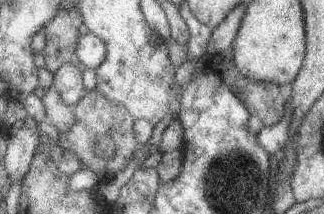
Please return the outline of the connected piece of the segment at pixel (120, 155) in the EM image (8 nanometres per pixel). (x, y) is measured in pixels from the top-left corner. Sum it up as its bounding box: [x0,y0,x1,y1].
[58,90,138,182]

